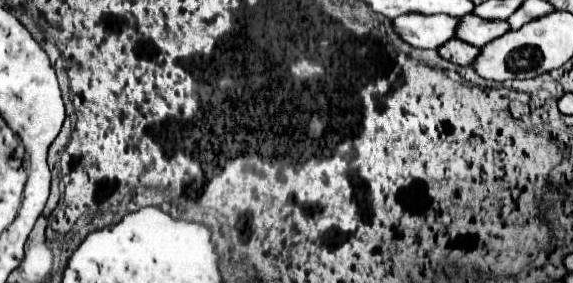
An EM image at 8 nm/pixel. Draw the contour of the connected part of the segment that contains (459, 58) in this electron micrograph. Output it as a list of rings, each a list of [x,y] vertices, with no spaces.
[[[451,39],[437,51],[441,53],[441,57],[445,57],[447,61],[457,63],[457,65],[473,65],[473,59],[477,59],[477,55],[481,53],[479,47],[473,47],[461,39]]]

